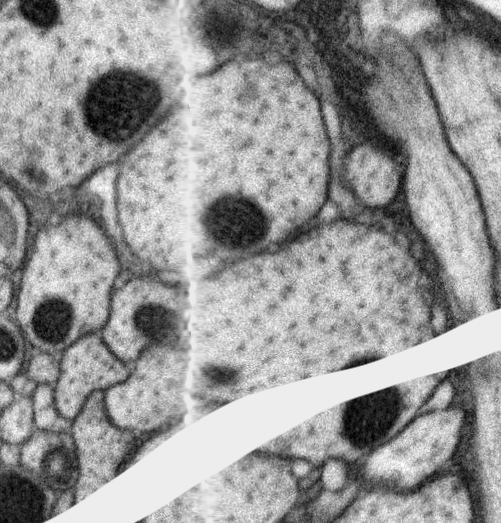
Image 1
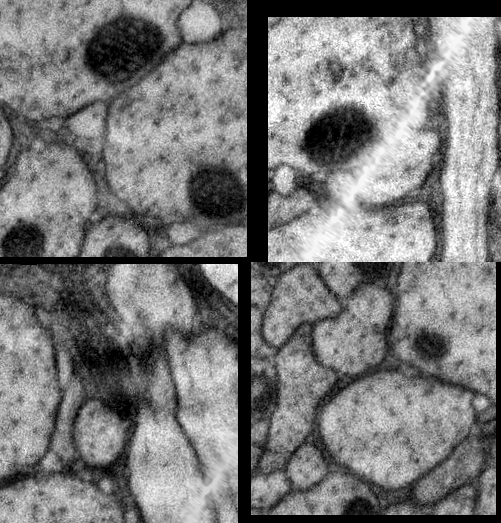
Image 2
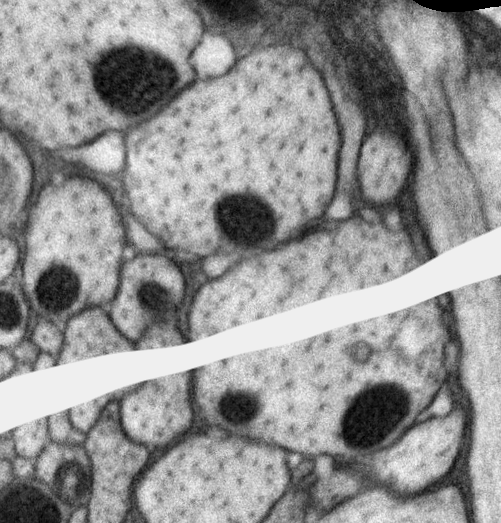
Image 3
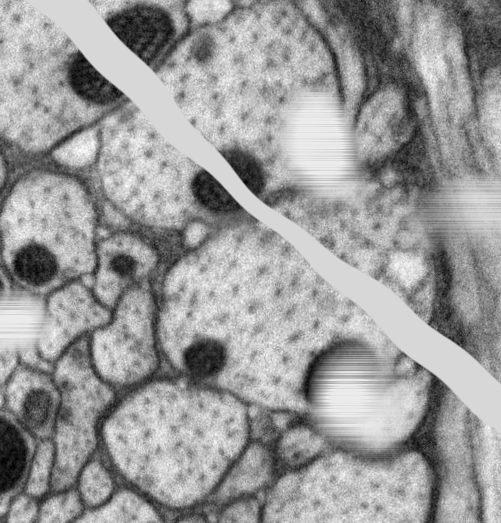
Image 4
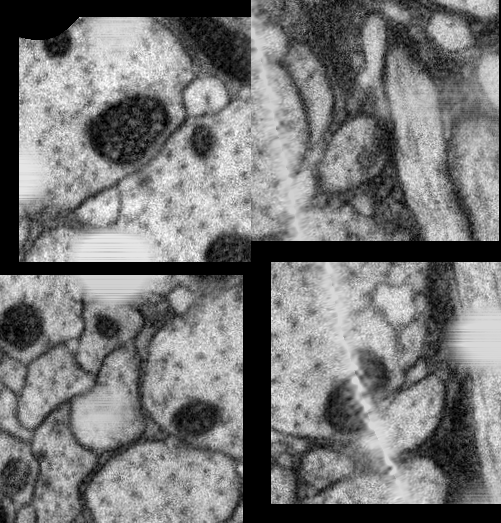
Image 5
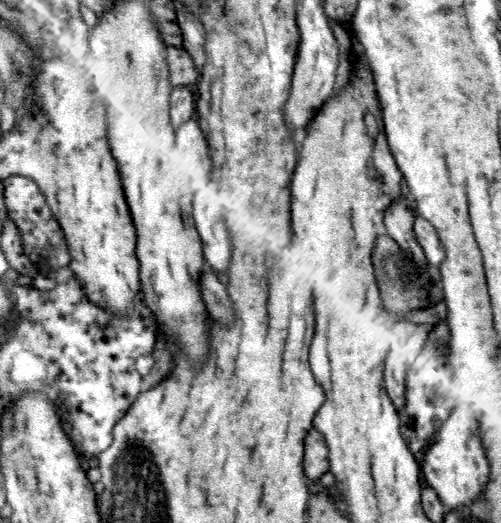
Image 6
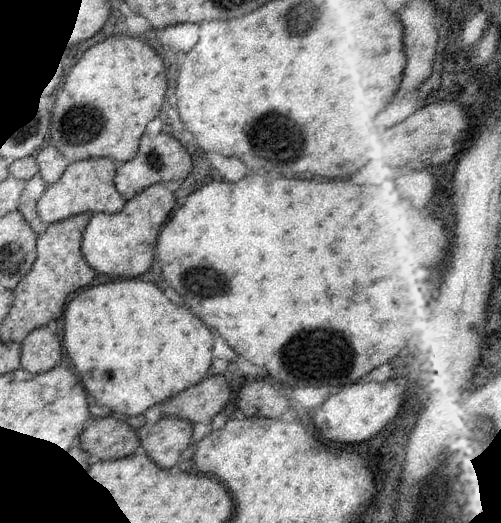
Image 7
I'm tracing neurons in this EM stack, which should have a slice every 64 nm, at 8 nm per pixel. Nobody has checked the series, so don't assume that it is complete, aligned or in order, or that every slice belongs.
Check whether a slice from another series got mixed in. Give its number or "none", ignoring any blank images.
6

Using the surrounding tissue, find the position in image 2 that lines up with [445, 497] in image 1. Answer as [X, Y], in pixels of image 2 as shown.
[409, 225]

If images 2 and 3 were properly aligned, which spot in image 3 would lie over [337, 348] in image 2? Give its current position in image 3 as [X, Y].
[145, 422]

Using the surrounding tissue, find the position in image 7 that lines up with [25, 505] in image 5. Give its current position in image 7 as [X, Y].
[8, 291]

